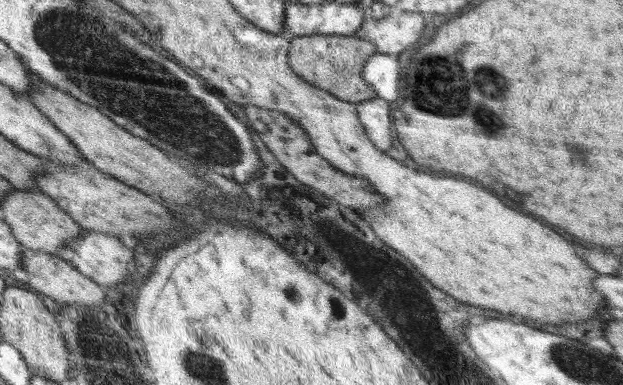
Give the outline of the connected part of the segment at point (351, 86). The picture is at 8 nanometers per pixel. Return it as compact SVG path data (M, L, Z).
M351 35L297 36L290 40L288 64L291 70L309 84L335 94L335 97L358 104L375 97L375 90L361 79L361 71L367 60L377 53L374 43Z

